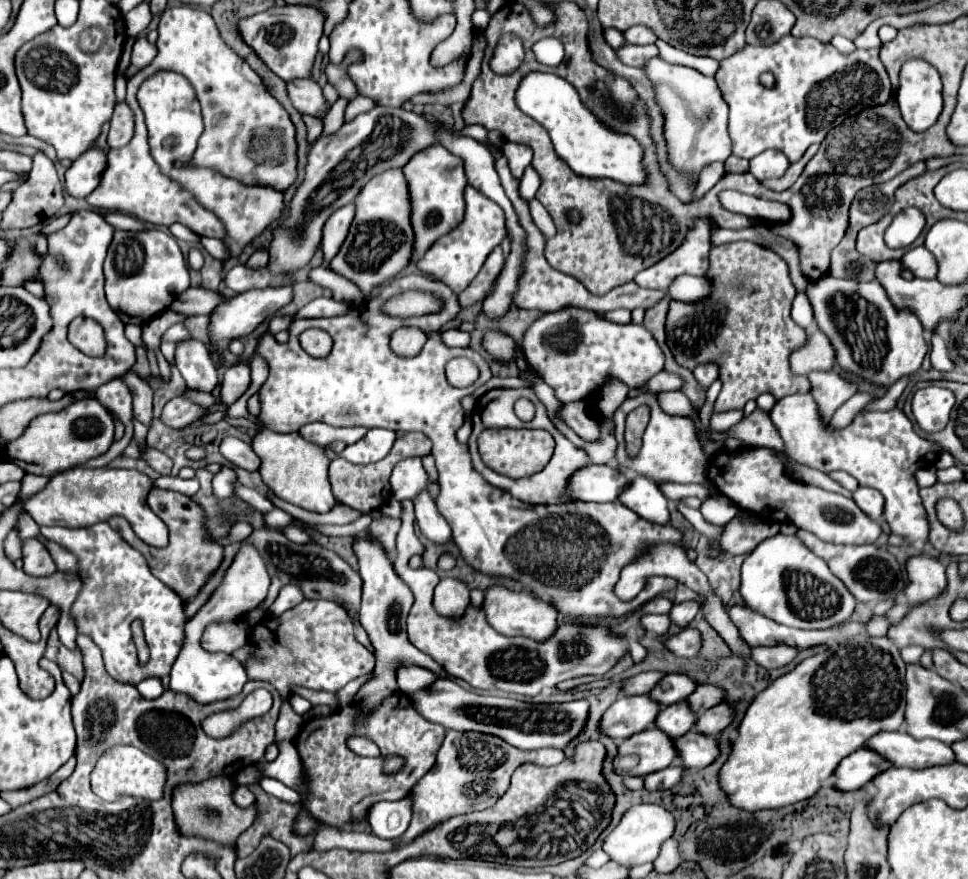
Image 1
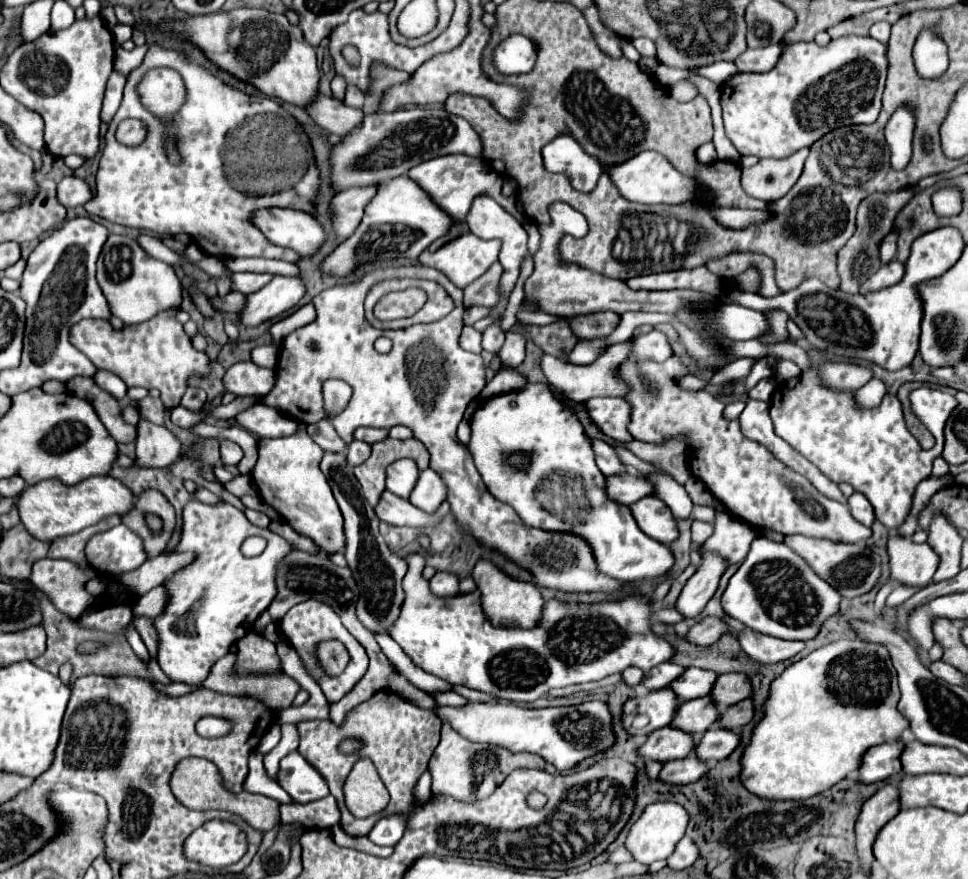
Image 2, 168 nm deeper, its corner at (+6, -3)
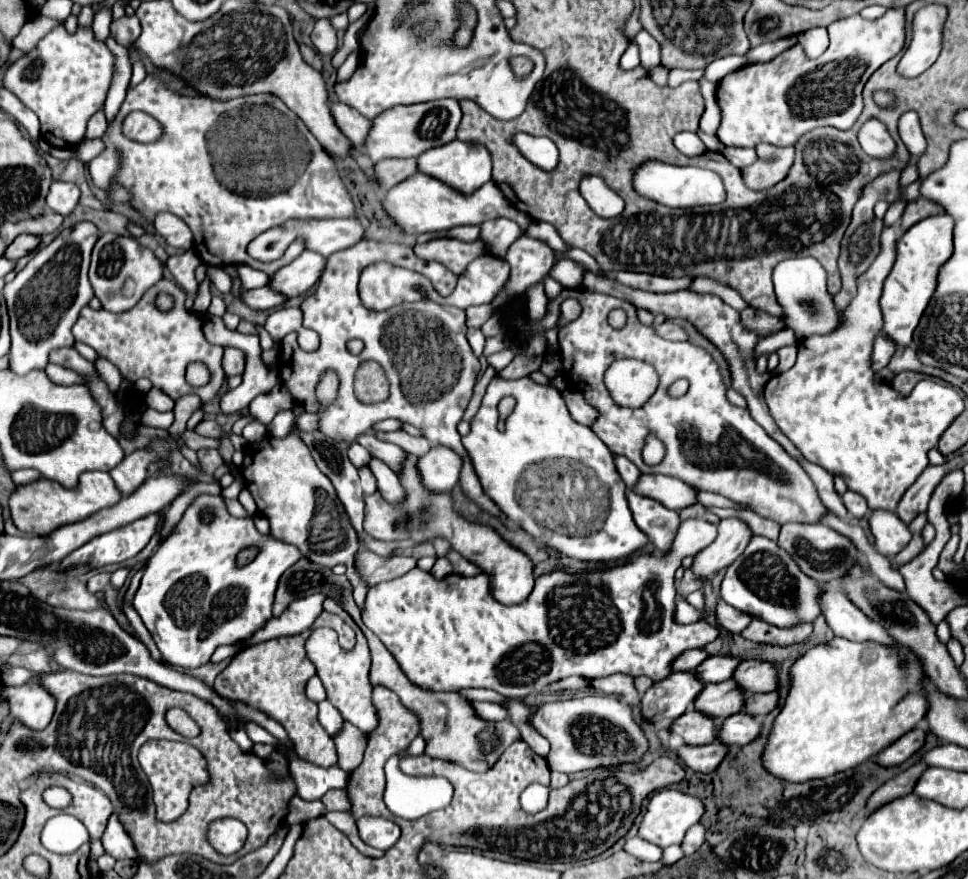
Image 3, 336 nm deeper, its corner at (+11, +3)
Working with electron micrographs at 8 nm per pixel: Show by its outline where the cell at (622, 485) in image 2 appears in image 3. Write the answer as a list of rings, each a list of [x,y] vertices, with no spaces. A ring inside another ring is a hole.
[[[642,473],[632,487],[634,493],[660,501],[670,509],[682,509],[696,501],[696,491],[688,483],[666,475],[646,475]]]

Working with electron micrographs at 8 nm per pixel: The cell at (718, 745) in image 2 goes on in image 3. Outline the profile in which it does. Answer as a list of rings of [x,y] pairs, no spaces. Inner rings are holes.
[[[738,711],[724,719],[724,723],[718,725],[716,739],[724,745],[746,745],[750,739],[754,739],[760,733],[760,723],[756,723],[750,715],[744,711]]]

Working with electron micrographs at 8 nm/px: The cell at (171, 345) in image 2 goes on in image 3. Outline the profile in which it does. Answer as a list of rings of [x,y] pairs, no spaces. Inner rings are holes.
[[[162,279],[150,291],[146,291],[136,307],[126,313],[110,313],[104,309],[94,311],[90,307],[84,307],[72,327],[72,335],[78,343],[90,345],[94,351],[98,351],[100,357],[116,365],[124,379],[138,381],[146,377],[154,387],[162,389],[172,399],[194,391],[202,397],[202,403],[206,403],[216,395],[224,381],[222,347],[210,345],[204,339],[202,321],[184,309],[184,301],[186,293],[174,281]],[[160,293],[166,293],[174,299],[174,307],[170,311],[162,311],[156,305],[156,297]],[[192,361],[202,361],[210,371],[210,381],[202,387],[194,387],[186,381],[186,367]]]

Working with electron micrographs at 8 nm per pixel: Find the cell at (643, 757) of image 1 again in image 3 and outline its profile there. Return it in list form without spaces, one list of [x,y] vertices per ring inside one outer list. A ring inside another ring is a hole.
[[[688,709],[684,715],[680,715],[670,727],[670,733],[676,733],[684,739],[686,745],[708,745],[716,739],[716,723],[714,719]]]

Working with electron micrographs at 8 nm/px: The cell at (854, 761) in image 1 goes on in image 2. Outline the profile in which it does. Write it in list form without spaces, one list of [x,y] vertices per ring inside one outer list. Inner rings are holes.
[[[897,739],[893,743],[883,743],[873,747],[863,755],[863,763],[859,767],[859,781],[863,783],[875,783],[885,781],[891,775],[897,775],[901,771],[901,751],[903,739]]]

